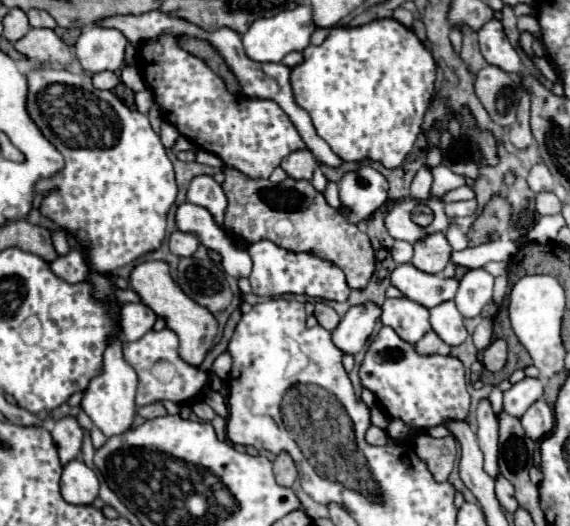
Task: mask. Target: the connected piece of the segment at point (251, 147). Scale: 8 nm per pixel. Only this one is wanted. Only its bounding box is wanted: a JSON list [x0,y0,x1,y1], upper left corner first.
[139,36,305,178]

